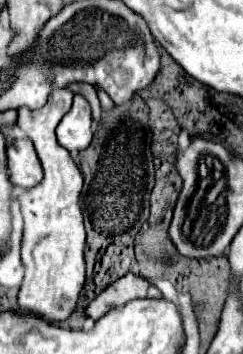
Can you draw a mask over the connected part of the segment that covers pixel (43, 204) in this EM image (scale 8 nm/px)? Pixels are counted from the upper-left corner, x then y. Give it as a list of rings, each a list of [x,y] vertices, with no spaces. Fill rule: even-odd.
[[[56,88],[48,96],[48,102],[40,110],[18,110],[18,128],[34,142],[36,154],[44,168],[44,178],[30,190],[18,196],[24,216],[24,238],[22,238],[22,264],[26,268],[24,282],[20,286],[18,304],[20,310],[42,316],[50,322],[66,320],[78,302],[84,288],[84,222],[80,210],[80,192],[84,178],[80,168],[72,160],[70,152],[64,150],[56,140],[56,126],[72,106],[72,92]]]

